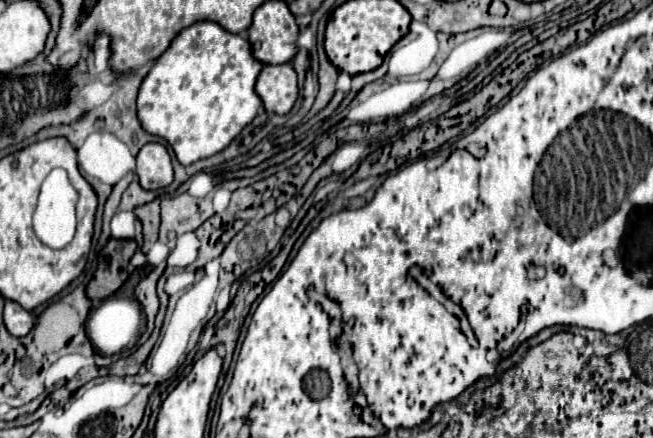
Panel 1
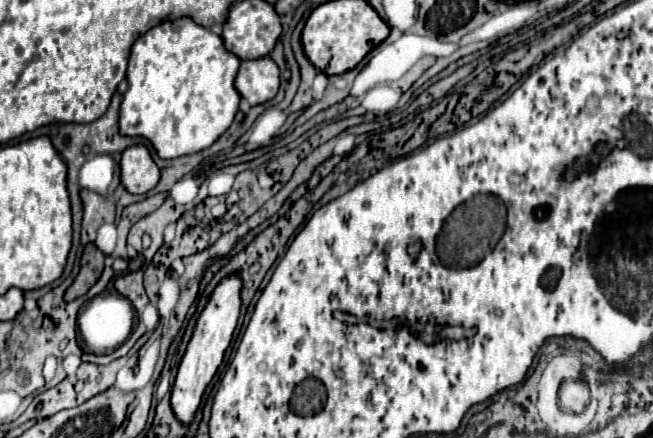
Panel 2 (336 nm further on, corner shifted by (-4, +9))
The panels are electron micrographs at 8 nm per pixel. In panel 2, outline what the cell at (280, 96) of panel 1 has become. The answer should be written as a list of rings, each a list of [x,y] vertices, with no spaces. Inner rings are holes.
[[[271,57],[241,61],[235,87],[249,101],[249,105],[261,105],[271,101],[281,85],[279,67]]]

